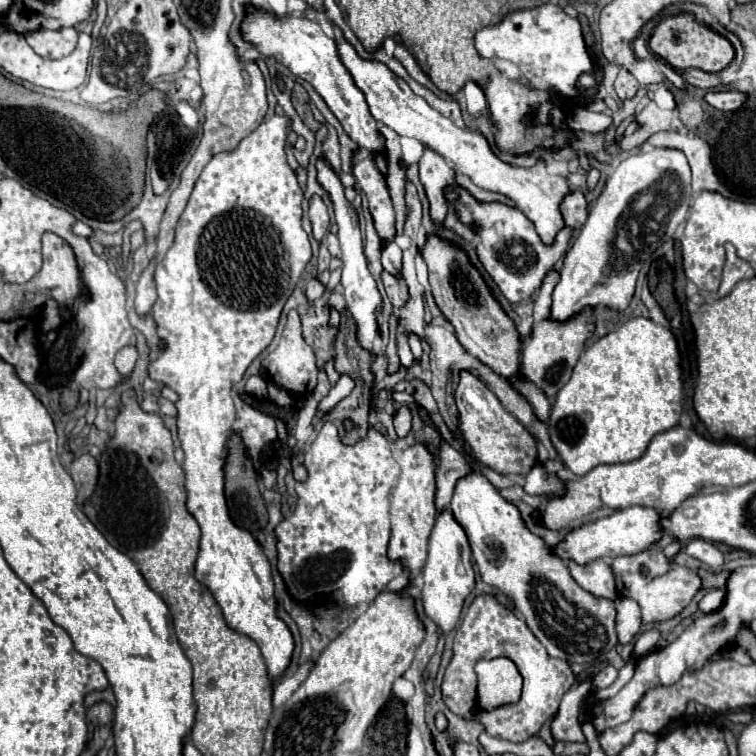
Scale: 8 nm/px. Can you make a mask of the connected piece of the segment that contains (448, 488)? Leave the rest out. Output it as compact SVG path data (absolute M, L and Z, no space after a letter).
M446 441L440 443L440 465L436 471L436 485L438 485L438 493L436 493L436 505L438 511L448 507L448 501L454 495L454 487L460 479L464 479L466 475L472 473L470 463L464 459L462 453L458 453L456 449L452 449Z

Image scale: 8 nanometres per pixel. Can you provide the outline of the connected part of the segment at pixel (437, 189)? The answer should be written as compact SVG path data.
M424 149L424 155L418 161L420 167L420 181L424 185L428 203L430 203L430 217L434 223L444 223L448 205L444 199L444 187L454 185L454 169L450 169L442 155L434 153L432 149Z

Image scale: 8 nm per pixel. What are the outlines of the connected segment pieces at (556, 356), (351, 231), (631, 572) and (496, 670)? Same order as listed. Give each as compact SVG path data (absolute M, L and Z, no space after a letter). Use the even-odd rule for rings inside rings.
M550 271L544 279L544 285L540 287L540 293L534 303L534 327L532 337L524 341L520 351L520 377L534 383L546 397L556 397L556 393L566 385L566 381L572 375L572 369L584 349L584 341L594 331L594 325L590 323L592 311L586 309L586 313L580 313L574 317L574 321L556 323L550 319L550 293L554 285L558 283L558 273Z
M320 157L316 161L316 177L318 177L318 183L328 193L328 197L334 205L334 215L336 215L336 225L338 225L338 239L340 239L342 261L344 261L344 265L342 265L342 289L344 289L348 311L352 313L352 317L358 325L358 343L364 349L372 351L372 341L374 341L374 335L376 335L376 329L378 329L376 315L382 307L382 297L376 289L376 281L370 275L368 265L366 265L366 255L362 251L362 237L360 237L360 227L358 227L358 213L352 207L352 203L348 203L348 199L344 197L344 185L342 185L340 177L334 173L334 169L326 163L324 157Z
M654 547L626 557L616 557L612 561L616 575L616 591L624 597L638 601L642 609L642 623L660 623L676 617L702 589L702 579L696 571L676 565L672 559L666 559L662 551Z
M496 657L490 661L478 661L474 671L478 675L478 689L472 713L494 711L502 705L520 701L522 675L512 659Z

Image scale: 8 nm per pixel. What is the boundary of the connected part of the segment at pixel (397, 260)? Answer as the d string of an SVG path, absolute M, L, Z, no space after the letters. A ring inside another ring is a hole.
M388 241L382 247L382 267L392 275L398 275L402 269L402 249L394 241Z

